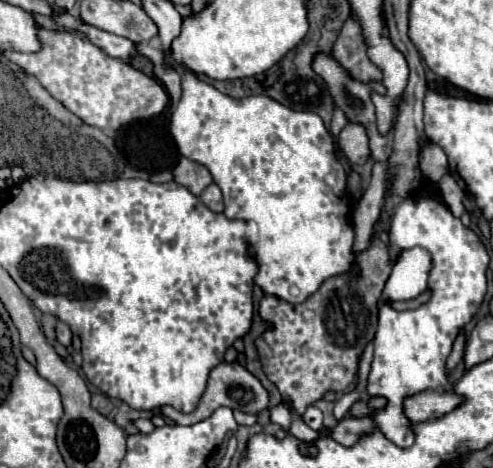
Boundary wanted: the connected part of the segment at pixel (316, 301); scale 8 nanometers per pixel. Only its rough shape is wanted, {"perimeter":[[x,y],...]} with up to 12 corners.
{"perimeter":[[379,238],[359,278],[303,304],[261,300],[263,372],[297,416],[355,382],[391,270]]}

